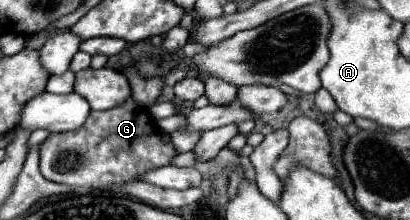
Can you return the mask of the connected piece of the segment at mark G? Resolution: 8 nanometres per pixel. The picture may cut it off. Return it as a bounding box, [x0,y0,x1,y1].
[40,96,178,190]

